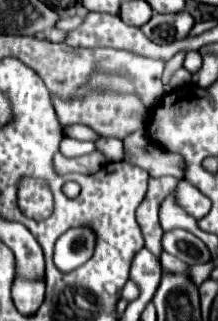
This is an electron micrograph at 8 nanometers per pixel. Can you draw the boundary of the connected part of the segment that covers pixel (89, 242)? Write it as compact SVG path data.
M73 227L65 231L55 243L55 265L69 273L91 259L97 235L91 227Z

